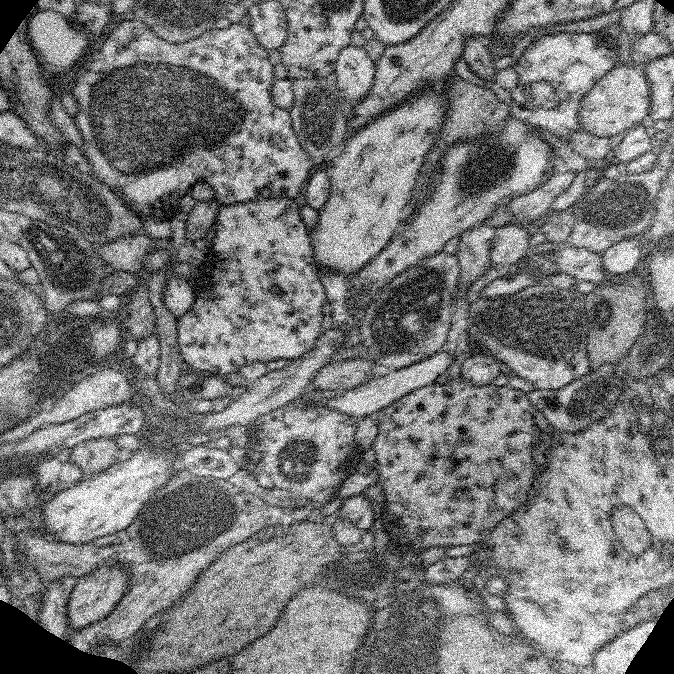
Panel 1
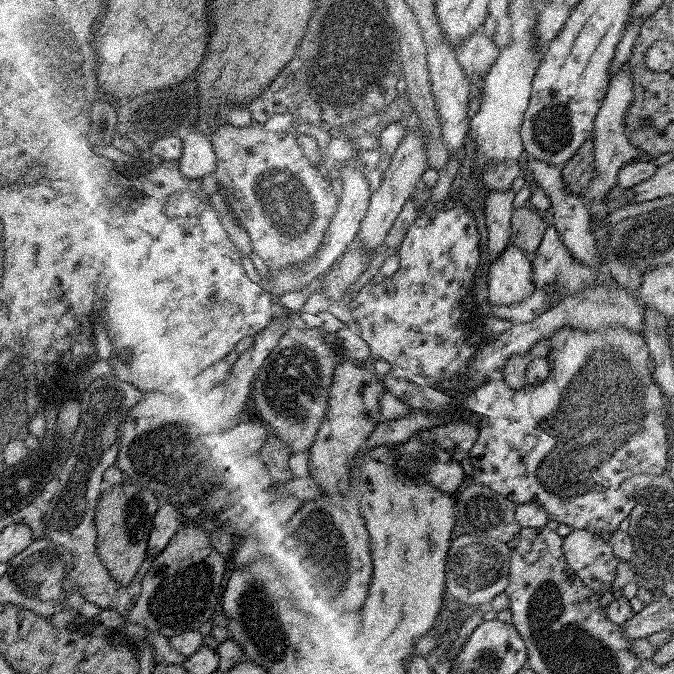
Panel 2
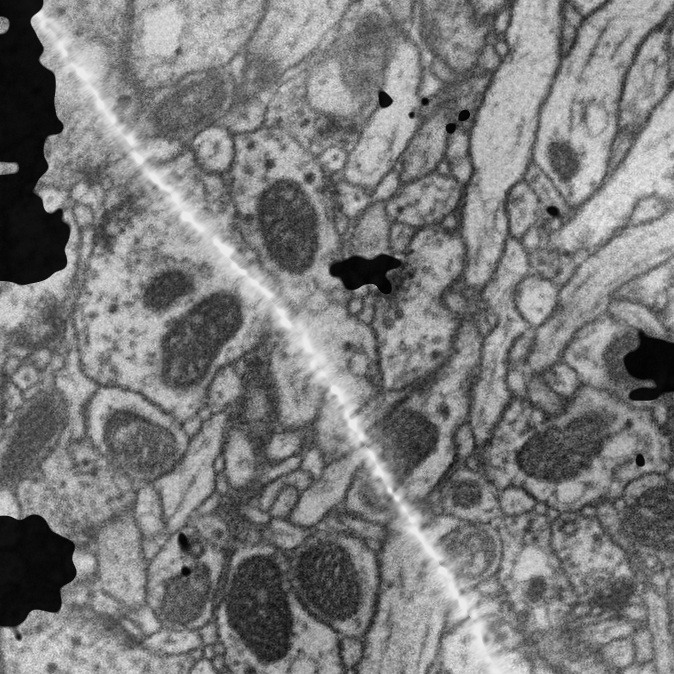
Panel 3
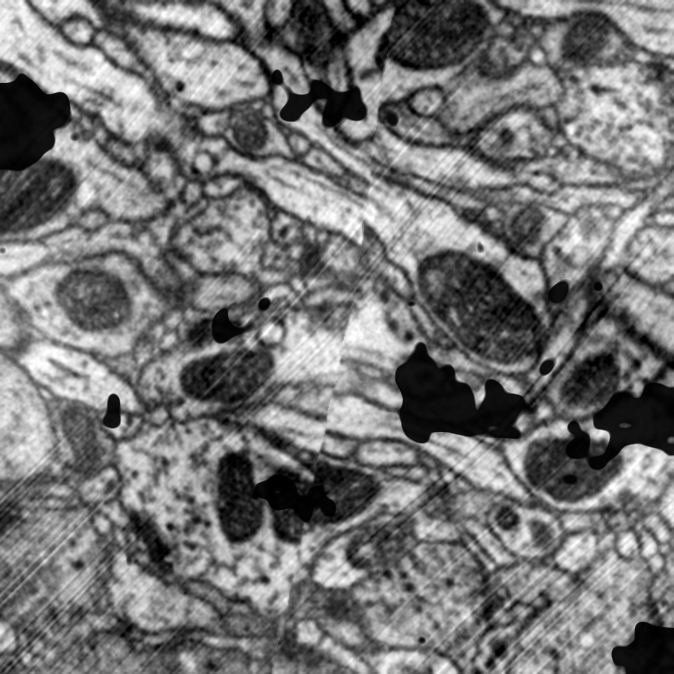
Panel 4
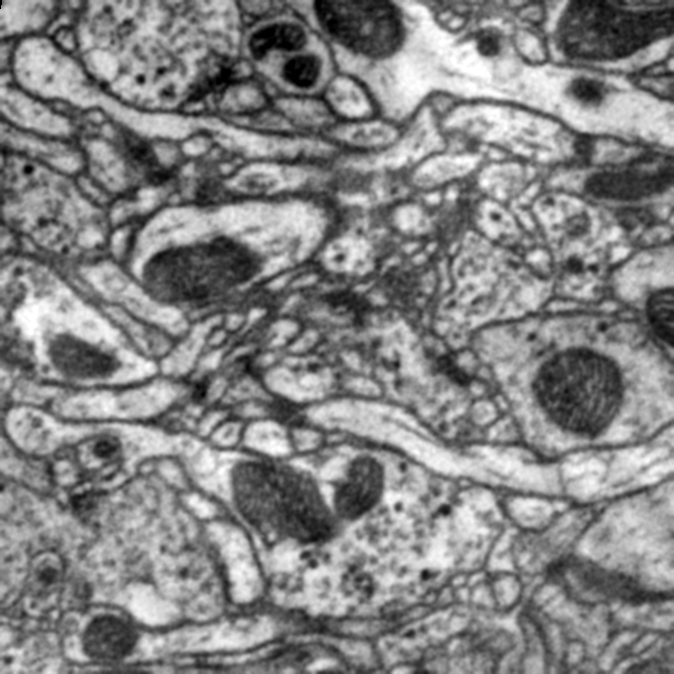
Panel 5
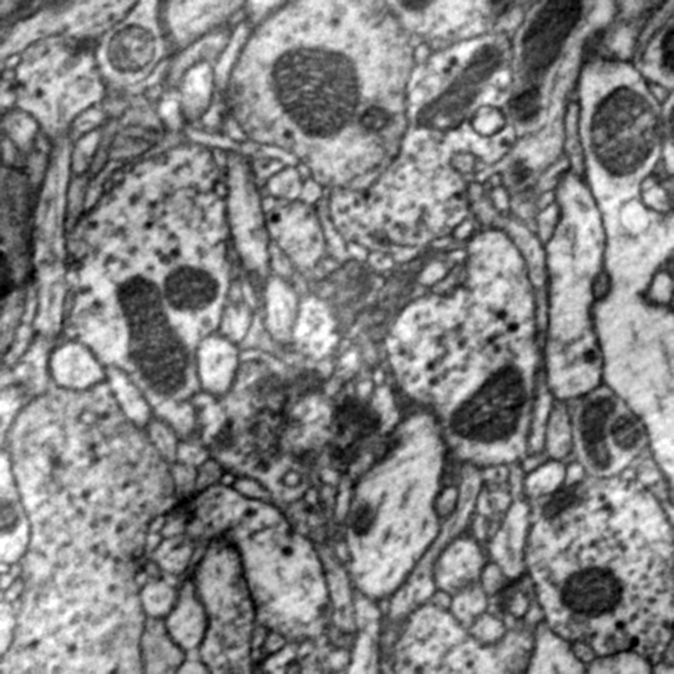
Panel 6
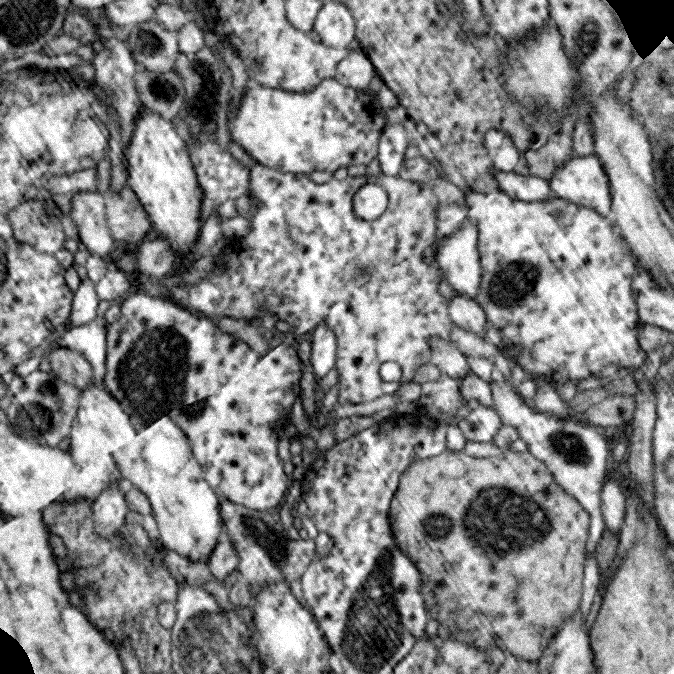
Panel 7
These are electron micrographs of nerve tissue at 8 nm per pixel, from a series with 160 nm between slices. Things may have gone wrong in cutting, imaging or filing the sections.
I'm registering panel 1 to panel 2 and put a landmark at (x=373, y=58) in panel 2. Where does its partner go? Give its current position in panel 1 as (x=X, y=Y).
(x=161, y=515)

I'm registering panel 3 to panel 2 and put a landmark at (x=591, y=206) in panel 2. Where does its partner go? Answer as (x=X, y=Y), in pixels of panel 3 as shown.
(x=606, y=241)

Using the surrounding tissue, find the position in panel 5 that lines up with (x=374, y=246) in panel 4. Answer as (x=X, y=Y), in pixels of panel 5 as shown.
(x=337, y=251)

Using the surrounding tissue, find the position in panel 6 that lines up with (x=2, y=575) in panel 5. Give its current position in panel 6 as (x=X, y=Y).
(x=44, y=624)

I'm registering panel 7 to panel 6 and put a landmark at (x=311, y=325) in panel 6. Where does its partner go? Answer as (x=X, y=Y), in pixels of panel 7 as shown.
(x=380, y=323)

